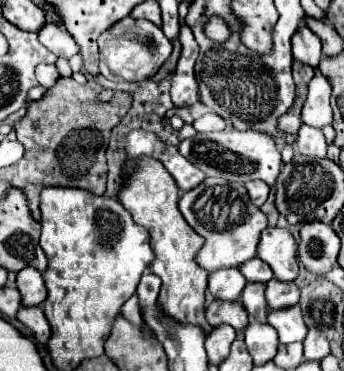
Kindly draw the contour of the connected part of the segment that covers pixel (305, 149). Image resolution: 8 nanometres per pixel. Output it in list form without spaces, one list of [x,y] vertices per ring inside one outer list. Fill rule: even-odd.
[[[301,125],[299,133],[297,133],[297,149],[299,149],[301,155],[325,157],[327,143],[325,143],[325,137],[323,137],[321,129],[315,129],[315,127],[309,127],[309,125]]]

